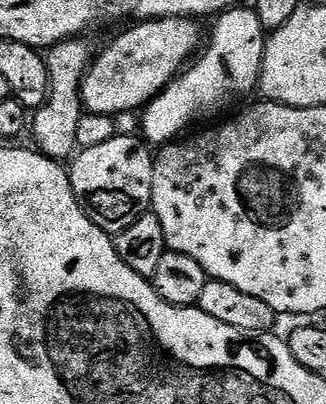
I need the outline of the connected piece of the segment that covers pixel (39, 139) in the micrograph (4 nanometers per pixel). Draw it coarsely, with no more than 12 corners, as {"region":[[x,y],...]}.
{"region":[[87,38],[47,48],[48,96],[30,135],[39,154],[71,160],[82,114]]}

